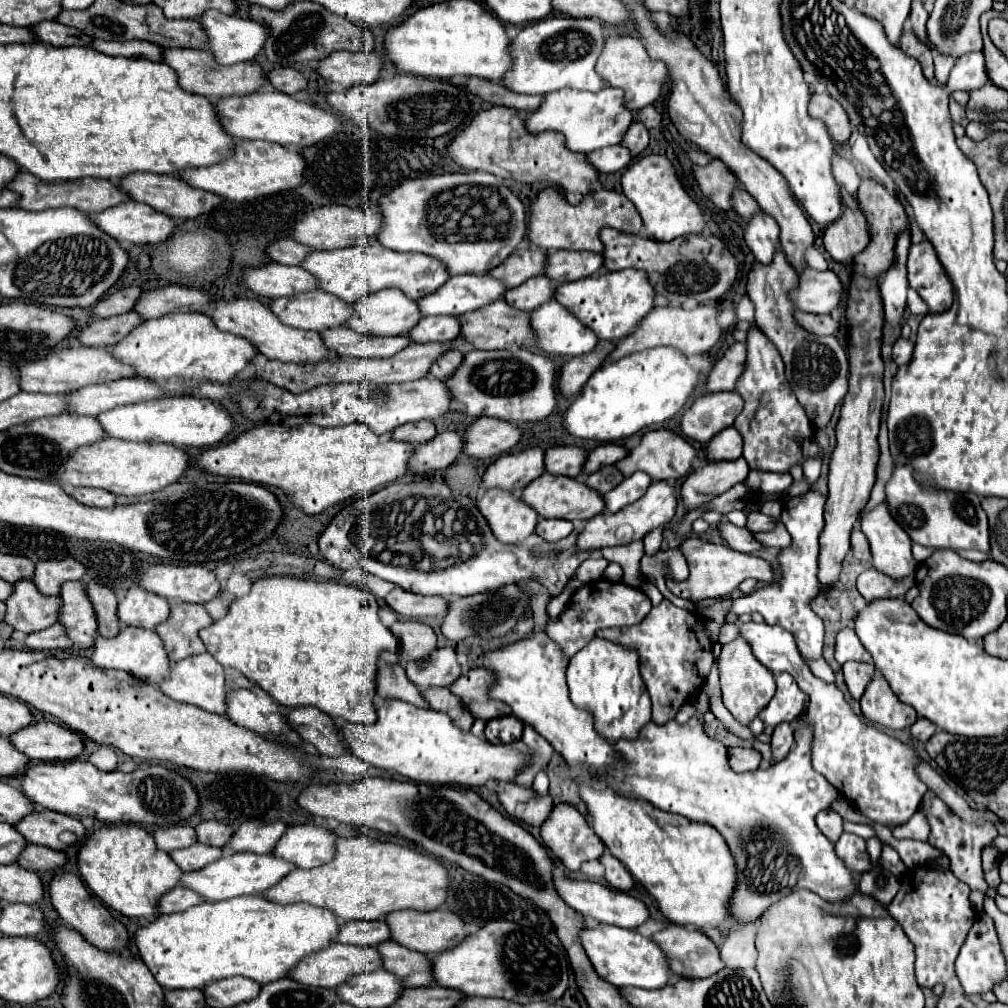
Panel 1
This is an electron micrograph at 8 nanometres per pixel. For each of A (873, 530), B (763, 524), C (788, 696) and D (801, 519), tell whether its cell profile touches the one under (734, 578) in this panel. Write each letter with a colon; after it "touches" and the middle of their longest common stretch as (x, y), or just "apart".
A: apart
B: apart
C: apart
D: touches (767, 583)

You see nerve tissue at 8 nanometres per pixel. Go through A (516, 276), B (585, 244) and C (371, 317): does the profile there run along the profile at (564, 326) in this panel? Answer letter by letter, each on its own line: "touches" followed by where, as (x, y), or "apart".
A: apart
B: apart
C: apart

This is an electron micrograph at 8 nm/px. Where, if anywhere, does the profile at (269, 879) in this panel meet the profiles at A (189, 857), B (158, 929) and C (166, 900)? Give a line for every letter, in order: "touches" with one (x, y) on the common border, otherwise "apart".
A: touches (204, 866)
B: touches (232, 898)
C: touches (193, 891)

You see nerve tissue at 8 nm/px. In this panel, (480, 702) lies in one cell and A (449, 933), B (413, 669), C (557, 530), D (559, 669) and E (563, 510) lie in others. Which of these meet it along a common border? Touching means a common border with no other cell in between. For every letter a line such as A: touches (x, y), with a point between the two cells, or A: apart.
A: apart
B: touches (454, 680)
C: apart
D: touches (492, 686)
E: apart

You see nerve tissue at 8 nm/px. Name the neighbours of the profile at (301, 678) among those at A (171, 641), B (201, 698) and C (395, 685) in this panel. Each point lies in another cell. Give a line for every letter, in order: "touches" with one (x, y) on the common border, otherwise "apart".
A: touches (200, 638)
B: touches (216, 660)
C: touches (376, 680)

